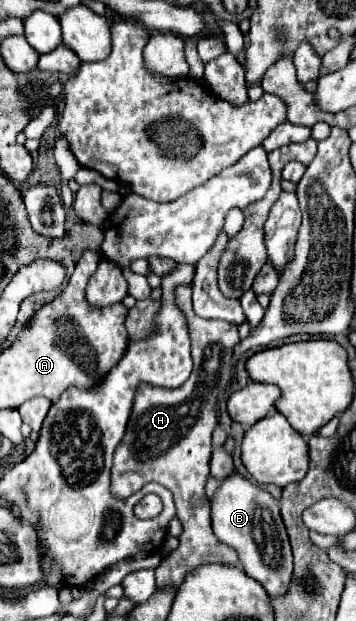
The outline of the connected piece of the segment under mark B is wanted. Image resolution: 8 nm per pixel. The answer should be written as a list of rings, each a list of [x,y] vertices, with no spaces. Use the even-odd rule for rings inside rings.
[[[236,473],[226,477],[212,499],[212,529],[222,543],[236,549],[244,573],[256,579],[266,589],[270,599],[288,593],[294,571],[292,549],[284,523],[280,519],[278,503],[268,491],[252,485]],[[256,533],[262,535],[262,543],[258,543]]]

